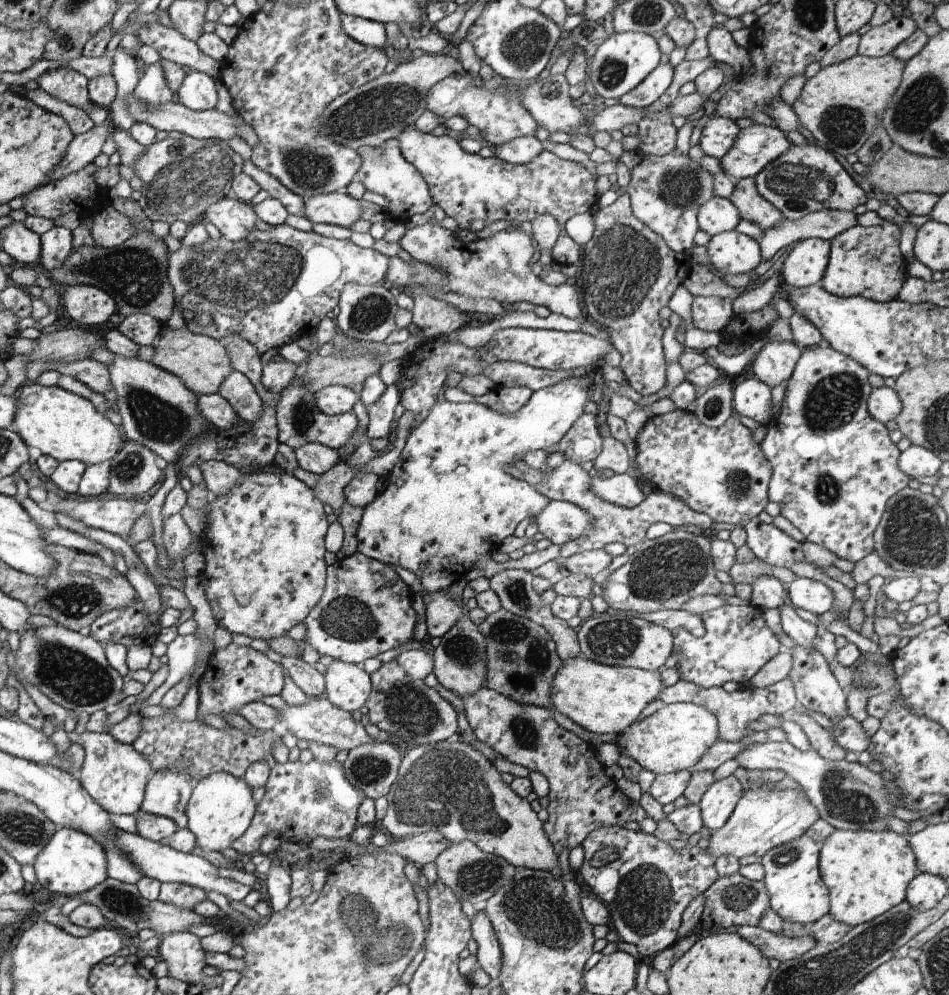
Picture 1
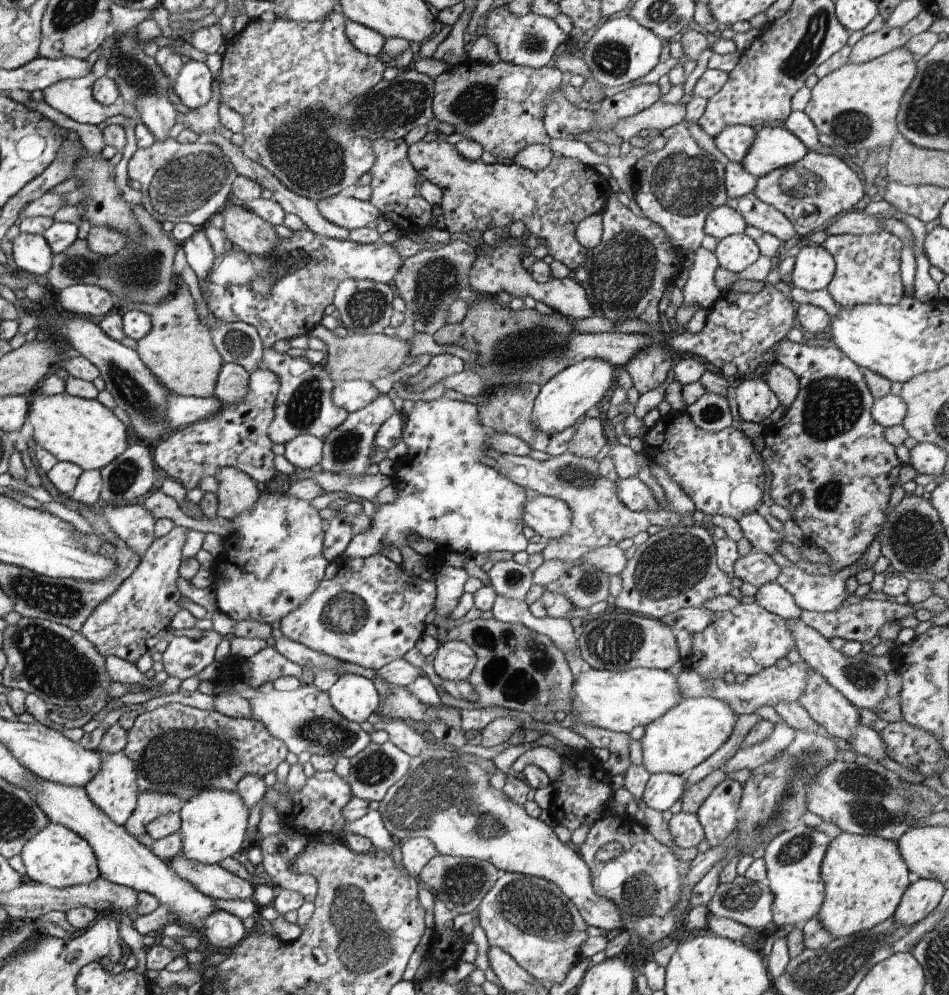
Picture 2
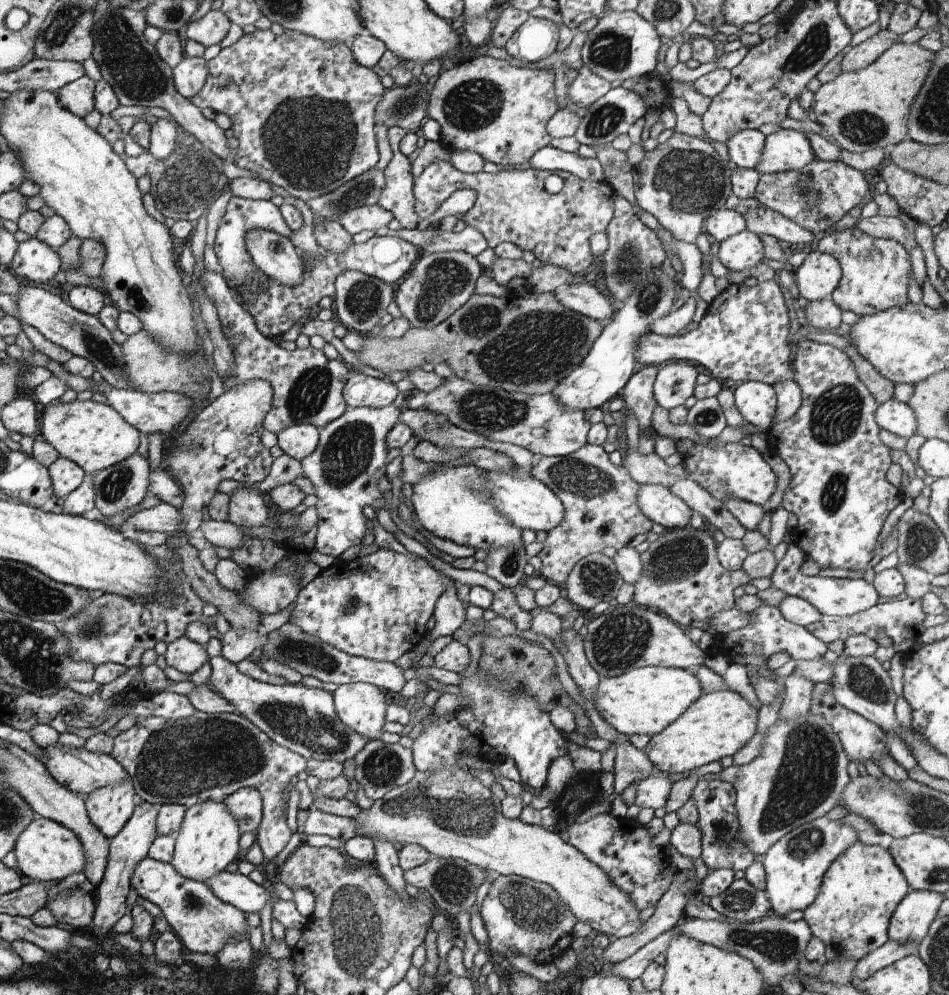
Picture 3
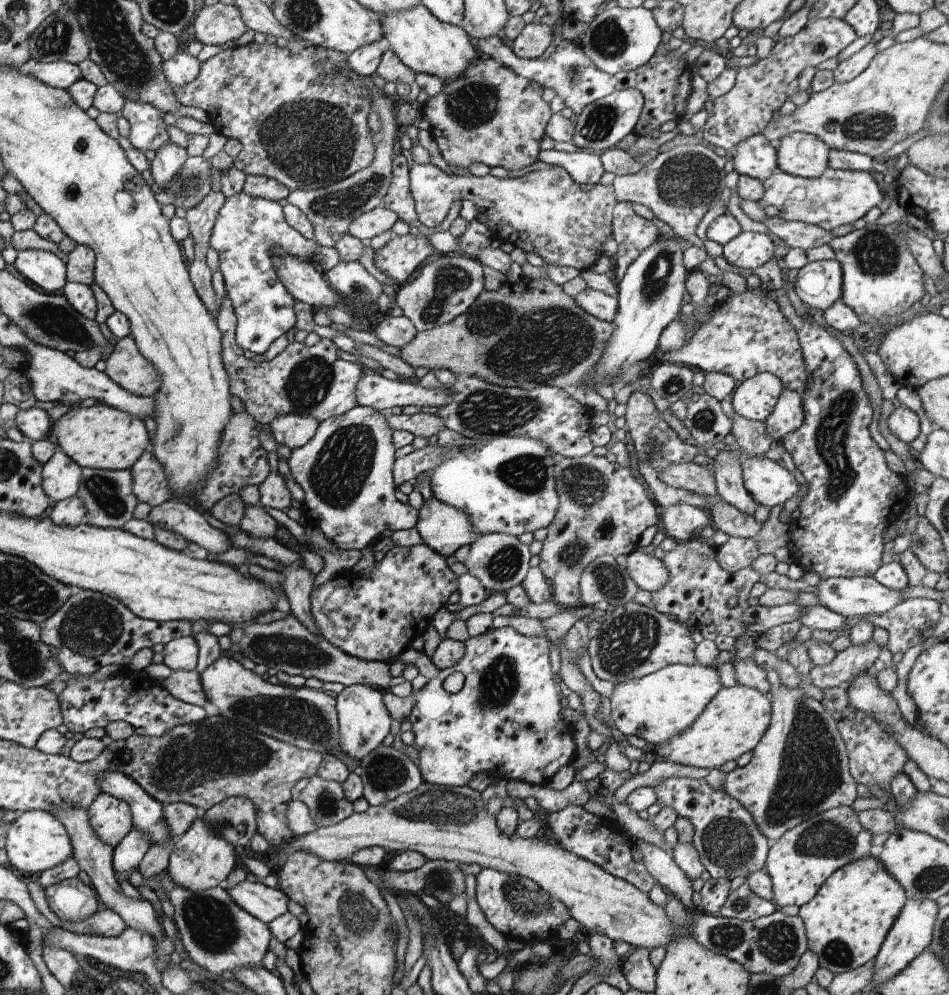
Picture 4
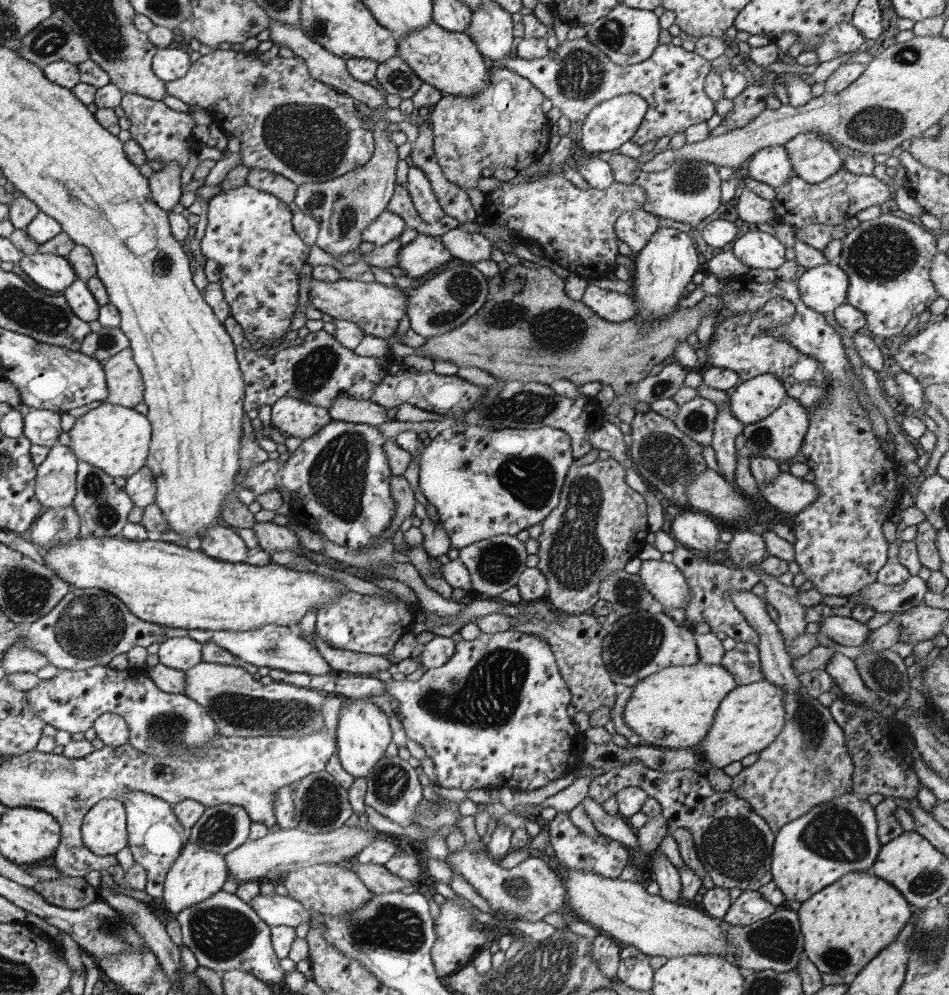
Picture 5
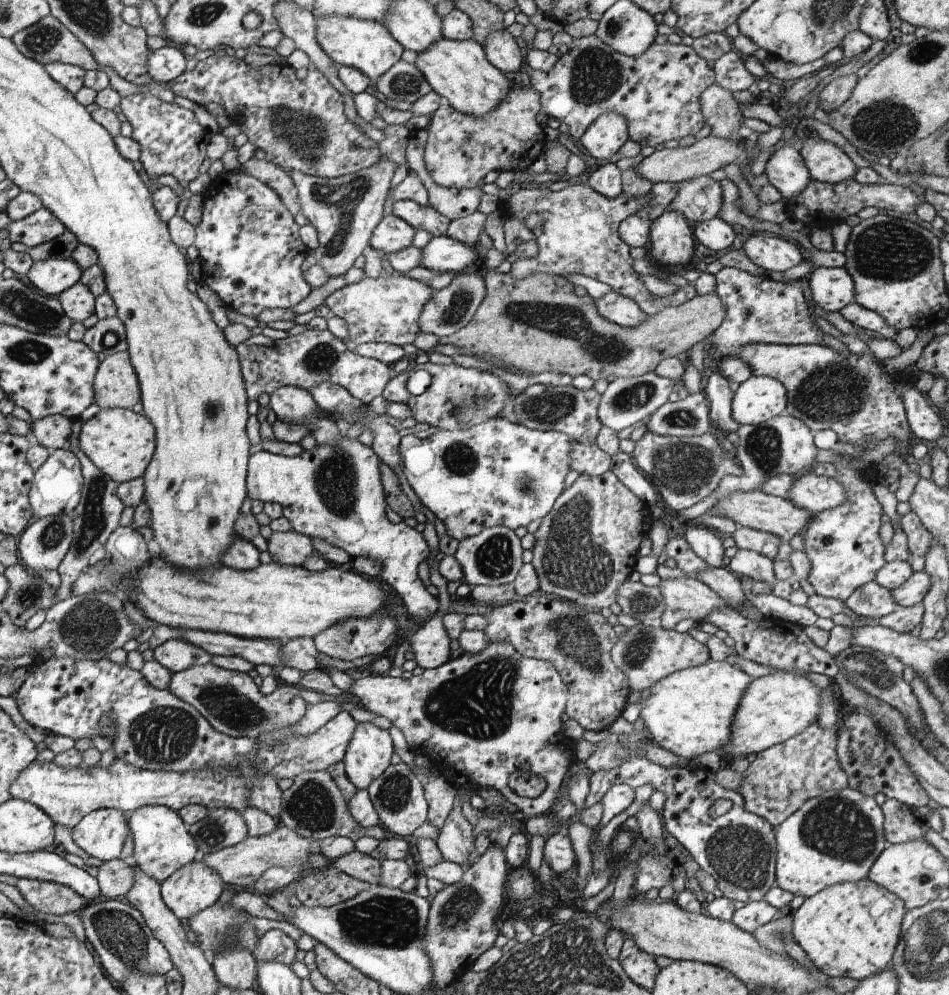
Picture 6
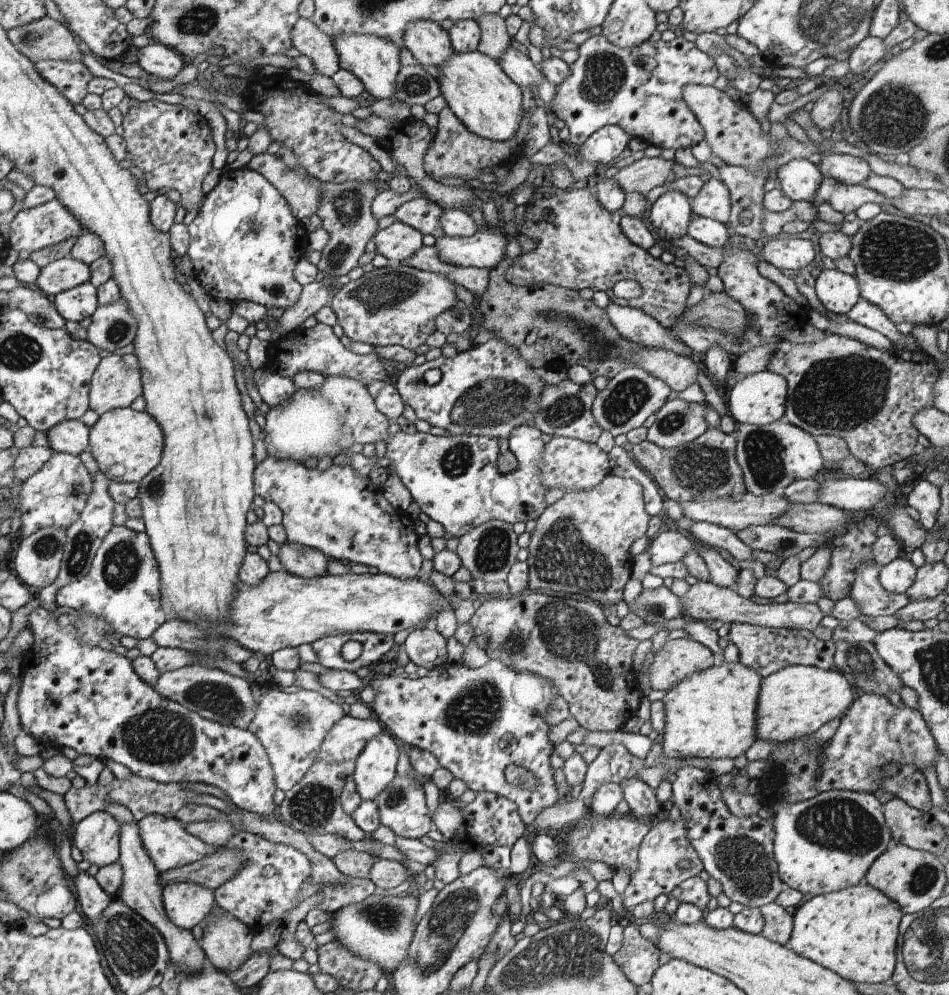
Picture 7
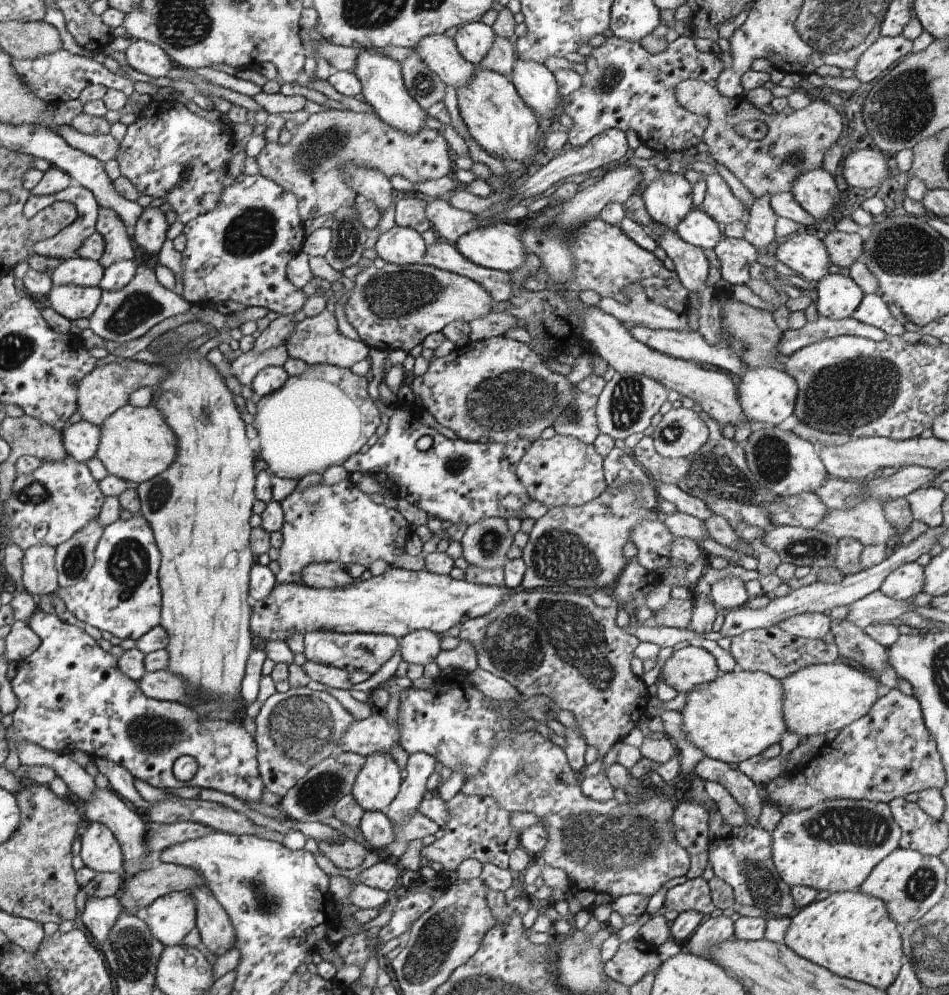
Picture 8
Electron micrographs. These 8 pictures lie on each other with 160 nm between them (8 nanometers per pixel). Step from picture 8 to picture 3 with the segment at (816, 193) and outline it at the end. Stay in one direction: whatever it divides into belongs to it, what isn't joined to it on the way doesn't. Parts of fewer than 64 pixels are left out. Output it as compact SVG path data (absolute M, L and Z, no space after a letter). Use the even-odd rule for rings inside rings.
M755 129L735 133L727 142L730 160L739 168L755 169L761 160L766 138Z

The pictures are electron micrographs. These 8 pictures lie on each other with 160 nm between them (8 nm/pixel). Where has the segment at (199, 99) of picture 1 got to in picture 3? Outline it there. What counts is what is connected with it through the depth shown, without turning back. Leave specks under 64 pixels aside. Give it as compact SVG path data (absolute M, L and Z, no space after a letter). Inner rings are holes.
M185 57L173 69L177 92L185 99L197 96L209 79L209 66L204 58Z

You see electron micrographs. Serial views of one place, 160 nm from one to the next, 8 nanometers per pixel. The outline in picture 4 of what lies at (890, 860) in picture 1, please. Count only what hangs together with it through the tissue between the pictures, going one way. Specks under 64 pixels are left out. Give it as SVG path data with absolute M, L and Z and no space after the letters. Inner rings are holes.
M866 856L866 858L854 860L852 864L846 864L844 868L836 870L820 886L816 896L800 907L798 916L804 922L808 948L818 956L820 967L826 968L838 976L852 972L876 957L907 900L904 888L894 880L894 876L890 876L890 872L886 872L886 868L882 866L878 857Z

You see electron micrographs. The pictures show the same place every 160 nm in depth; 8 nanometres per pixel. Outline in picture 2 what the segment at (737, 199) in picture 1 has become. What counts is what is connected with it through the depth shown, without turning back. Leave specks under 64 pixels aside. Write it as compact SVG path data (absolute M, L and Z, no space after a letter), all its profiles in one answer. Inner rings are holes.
M753 193L741 198L740 214L747 225L776 236L780 241L788 241L797 233L792 222L774 206L759 200Z

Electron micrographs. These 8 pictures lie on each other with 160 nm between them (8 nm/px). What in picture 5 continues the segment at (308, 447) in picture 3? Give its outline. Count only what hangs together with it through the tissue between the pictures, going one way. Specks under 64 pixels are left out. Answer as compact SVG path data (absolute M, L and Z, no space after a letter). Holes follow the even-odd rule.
M282 397L271 406L271 426L284 436L306 440L332 420L330 413L298 398Z

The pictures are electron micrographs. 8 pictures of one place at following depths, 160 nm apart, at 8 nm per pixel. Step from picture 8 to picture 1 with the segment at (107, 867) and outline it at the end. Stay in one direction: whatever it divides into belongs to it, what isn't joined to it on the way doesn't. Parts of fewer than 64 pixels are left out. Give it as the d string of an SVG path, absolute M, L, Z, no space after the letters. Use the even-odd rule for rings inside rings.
M72 731L68 733L68 737L73 744L76 742L84 748L85 758L79 781L90 797L108 813L135 816L141 811L141 805L145 801L145 789L155 774L150 761L137 752L132 743L122 744L109 733L86 731L77 734Z

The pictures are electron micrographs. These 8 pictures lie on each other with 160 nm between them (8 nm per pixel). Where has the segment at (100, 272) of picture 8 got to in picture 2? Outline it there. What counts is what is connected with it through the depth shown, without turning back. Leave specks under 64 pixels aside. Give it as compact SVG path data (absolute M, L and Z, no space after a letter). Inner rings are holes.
M21 233L14 244L14 262L22 275L46 276L54 262L53 252L42 235Z

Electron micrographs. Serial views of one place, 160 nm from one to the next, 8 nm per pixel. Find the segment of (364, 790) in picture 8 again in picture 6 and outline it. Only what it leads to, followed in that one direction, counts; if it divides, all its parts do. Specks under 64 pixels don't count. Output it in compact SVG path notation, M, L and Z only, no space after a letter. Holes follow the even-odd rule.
M372 721L355 724L342 762L350 782L358 789L366 789L388 766L394 754L392 738L387 730Z

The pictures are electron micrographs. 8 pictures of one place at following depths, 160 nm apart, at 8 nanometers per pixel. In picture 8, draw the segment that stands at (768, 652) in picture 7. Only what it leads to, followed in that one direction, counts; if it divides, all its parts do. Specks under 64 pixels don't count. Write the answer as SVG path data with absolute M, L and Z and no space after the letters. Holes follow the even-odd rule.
M776 626L747 630L731 638L729 651L742 670L764 671L780 681L796 669L803 669L815 664L832 664L840 660L836 642L826 644L822 639L812 640L797 637Z

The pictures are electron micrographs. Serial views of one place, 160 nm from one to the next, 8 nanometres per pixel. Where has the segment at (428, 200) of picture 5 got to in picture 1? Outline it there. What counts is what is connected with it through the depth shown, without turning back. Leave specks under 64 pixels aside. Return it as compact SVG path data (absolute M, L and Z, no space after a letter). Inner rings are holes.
M415 124L404 128L398 134L397 140L400 142L402 156L410 164L414 164L426 180L433 205L442 208L446 216L454 218L460 229L476 233L496 221L506 220L508 223L520 224L526 221L532 222L540 214L550 214L559 223L560 230L555 251L552 253L553 261L564 266L574 265L579 260L580 246L568 236L565 225L570 218L590 211L592 206L599 202L600 196L598 180L594 179L582 164L562 160L545 149L536 156L536 160L528 164L514 165L495 156L482 158L479 154L465 152L457 138L450 134L436 137L434 134L420 132Z

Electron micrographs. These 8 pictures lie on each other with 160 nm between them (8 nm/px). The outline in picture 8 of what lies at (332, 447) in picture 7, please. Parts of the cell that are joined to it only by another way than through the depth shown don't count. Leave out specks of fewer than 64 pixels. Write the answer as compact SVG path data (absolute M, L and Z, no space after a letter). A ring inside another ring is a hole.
M309 365L307 371L300 376L288 377L286 382L273 393L263 396L259 402L256 402L257 412L252 416L253 435L260 436L260 455L264 462L268 464L268 468L280 478L293 478L300 481L306 474L314 474L314 472L323 473L332 465L341 465L347 458L359 452L361 446L364 446L381 424L380 410L376 407L373 398L369 393L370 376L360 377L350 369L345 369L336 365Z

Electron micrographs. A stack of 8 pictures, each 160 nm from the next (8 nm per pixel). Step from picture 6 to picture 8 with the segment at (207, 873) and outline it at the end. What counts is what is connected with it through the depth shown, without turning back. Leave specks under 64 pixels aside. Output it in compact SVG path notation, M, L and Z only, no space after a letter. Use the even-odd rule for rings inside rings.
M190 891L161 896L146 912L151 935L166 947L182 944L184 936L197 926L197 902Z

